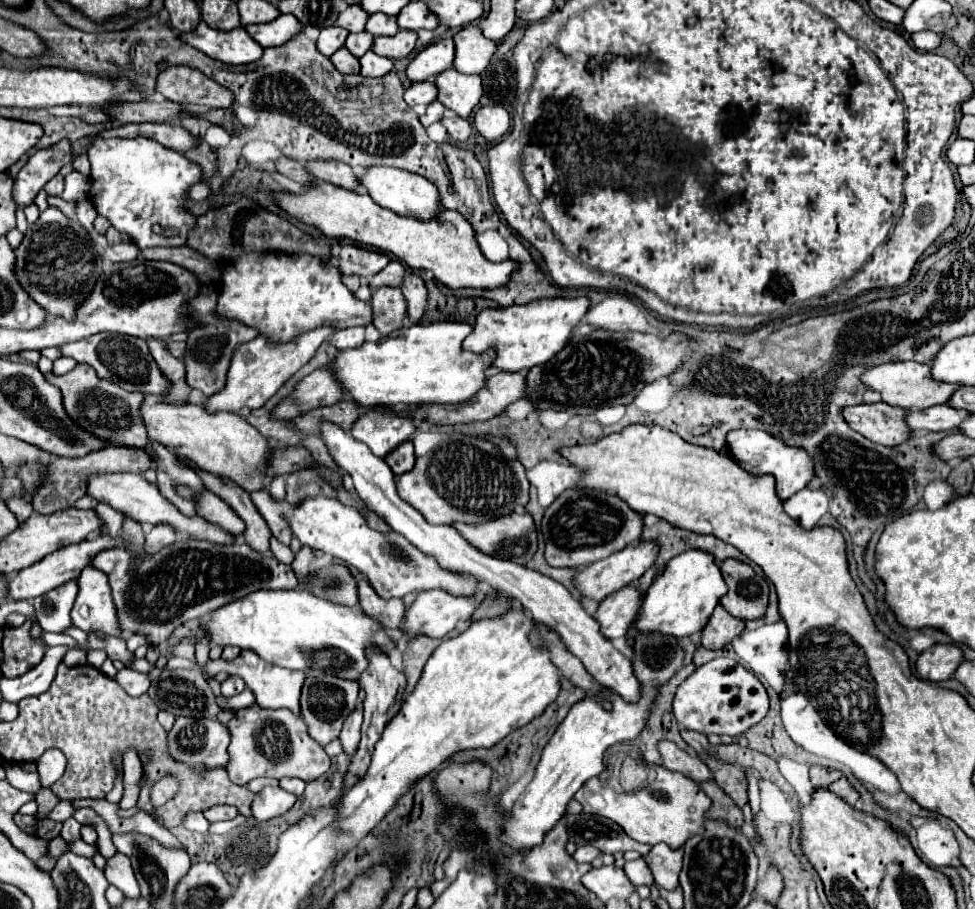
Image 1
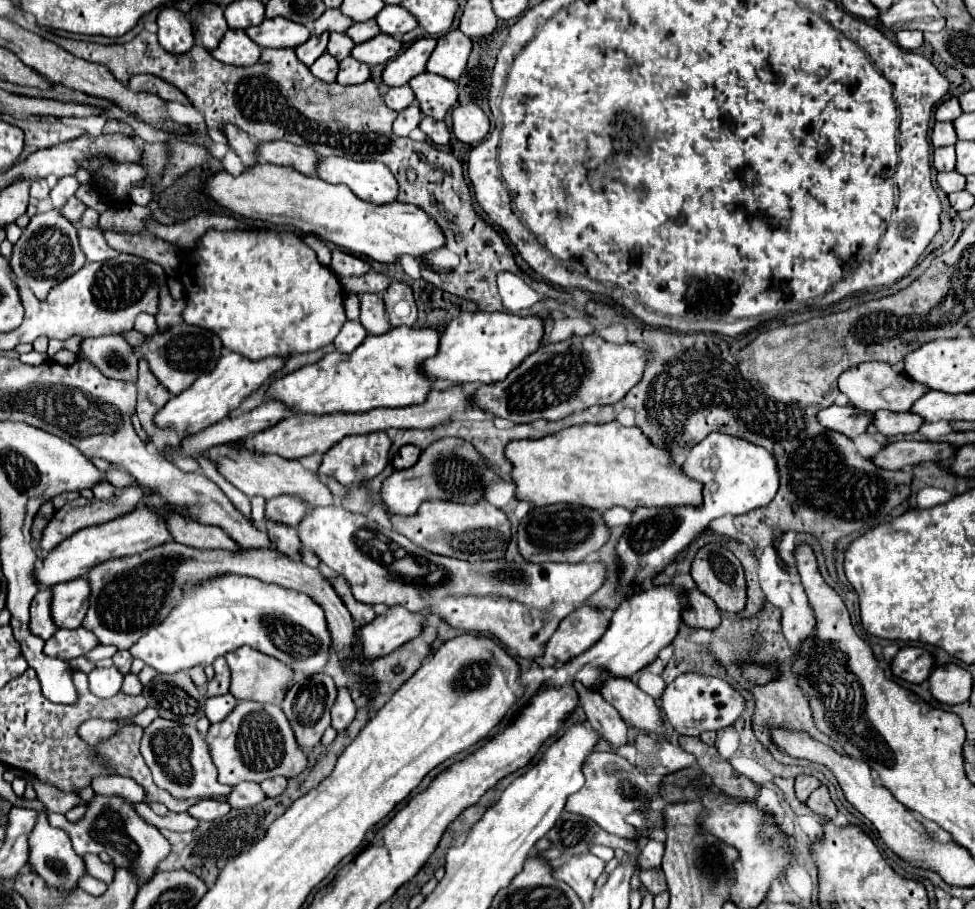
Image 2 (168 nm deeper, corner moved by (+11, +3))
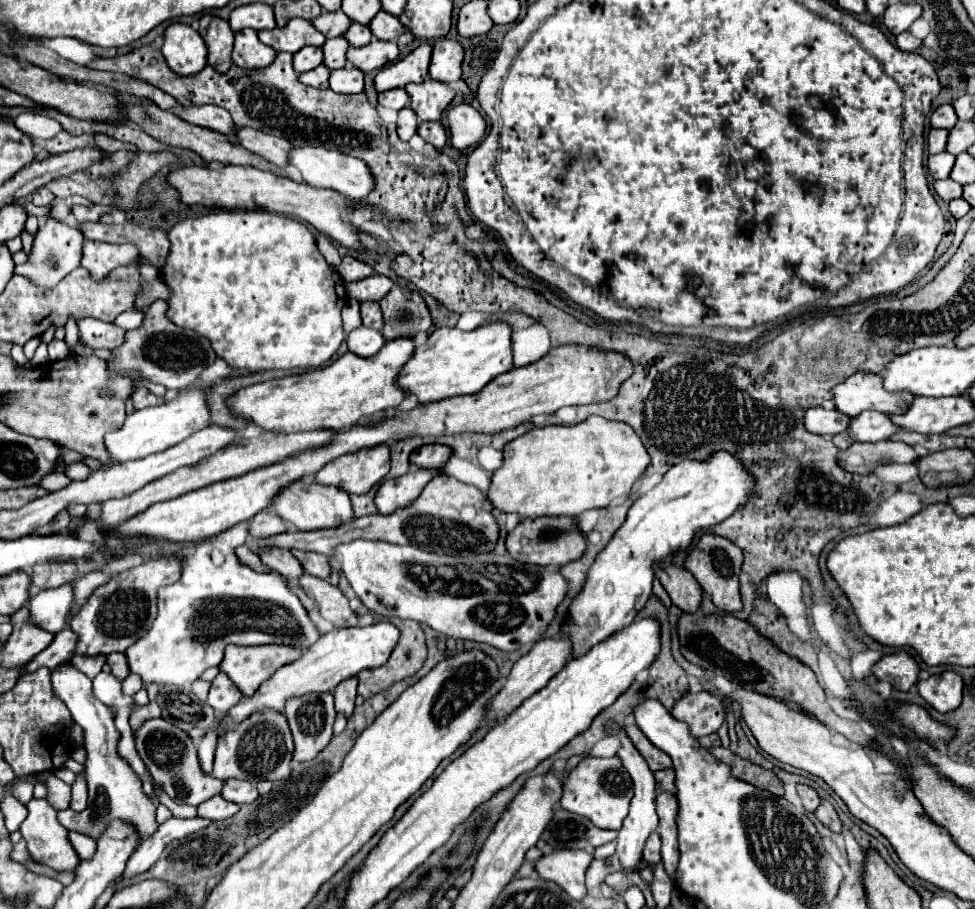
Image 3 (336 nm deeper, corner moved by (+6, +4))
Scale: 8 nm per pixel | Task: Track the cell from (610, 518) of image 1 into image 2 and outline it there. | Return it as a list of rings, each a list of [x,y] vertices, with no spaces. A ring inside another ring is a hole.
[[[549,504],[531,508],[517,530],[519,552],[527,562],[583,562],[591,552],[597,552],[611,536],[603,520],[603,512],[581,504]]]

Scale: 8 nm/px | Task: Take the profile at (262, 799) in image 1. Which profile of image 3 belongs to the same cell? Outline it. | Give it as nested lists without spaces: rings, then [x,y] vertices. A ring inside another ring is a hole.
[[[226,779],[224,781],[224,787],[220,791],[220,795],[226,799],[226,801],[232,801],[232,803],[252,803],[256,797],[258,797],[258,791],[256,787],[250,783],[250,781],[240,781],[240,779]]]

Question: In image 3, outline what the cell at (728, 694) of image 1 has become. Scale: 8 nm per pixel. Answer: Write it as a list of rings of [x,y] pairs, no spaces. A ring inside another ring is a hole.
[[[708,691],[686,693],[672,709],[672,715],[678,721],[690,725],[690,733],[696,739],[718,731],[718,727],[724,723],[724,713],[726,711],[718,695],[712,695]]]

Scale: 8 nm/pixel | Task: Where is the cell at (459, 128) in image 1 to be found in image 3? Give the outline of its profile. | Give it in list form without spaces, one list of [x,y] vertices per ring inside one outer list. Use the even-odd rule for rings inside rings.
[[[420,123],[418,125],[418,135],[426,141],[432,143],[434,147],[442,149],[446,145],[446,131],[442,127],[442,123]]]

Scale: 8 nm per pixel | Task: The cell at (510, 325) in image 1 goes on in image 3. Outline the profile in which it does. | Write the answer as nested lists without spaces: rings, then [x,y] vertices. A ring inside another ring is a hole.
[[[488,323],[474,331],[440,327],[428,337],[424,345],[414,349],[412,357],[398,373],[396,385],[406,393],[416,395],[420,405],[456,395],[472,395],[496,375],[512,369],[510,333],[512,331],[506,323]]]

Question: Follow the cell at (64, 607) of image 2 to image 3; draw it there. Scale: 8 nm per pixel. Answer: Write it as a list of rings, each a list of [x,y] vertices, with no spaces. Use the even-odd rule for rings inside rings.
[[[72,585],[56,591],[40,591],[30,599],[30,621],[50,633],[68,627],[68,607],[72,607]]]

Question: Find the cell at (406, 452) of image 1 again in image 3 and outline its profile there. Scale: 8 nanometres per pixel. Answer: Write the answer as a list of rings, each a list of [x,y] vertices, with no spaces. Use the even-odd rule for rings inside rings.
[[[424,445],[410,455],[410,463],[416,463],[424,469],[444,469],[452,455],[452,447],[448,445]]]

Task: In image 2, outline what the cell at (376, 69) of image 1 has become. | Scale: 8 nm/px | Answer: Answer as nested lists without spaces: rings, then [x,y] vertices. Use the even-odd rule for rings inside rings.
[[[349,56],[347,60],[343,60],[339,64],[339,74],[337,74],[337,82],[347,86],[347,84],[361,84],[371,76],[371,66],[355,60],[353,56]]]

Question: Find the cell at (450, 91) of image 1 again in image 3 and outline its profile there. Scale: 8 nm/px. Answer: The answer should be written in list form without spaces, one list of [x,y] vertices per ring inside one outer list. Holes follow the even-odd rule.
[[[426,79],[424,83],[408,83],[404,87],[410,95],[410,107],[422,121],[440,121],[442,111],[454,99],[454,91],[440,81]]]

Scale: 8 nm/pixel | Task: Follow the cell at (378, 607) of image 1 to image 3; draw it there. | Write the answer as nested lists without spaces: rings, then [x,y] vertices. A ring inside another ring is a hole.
[[[302,575],[298,579],[298,585],[310,595],[314,597],[314,601],[318,603],[320,615],[328,621],[334,623],[336,629],[344,629],[344,627],[354,627],[358,623],[358,615],[350,609],[346,595],[338,589],[332,587],[328,581],[324,579],[316,579],[312,575]]]

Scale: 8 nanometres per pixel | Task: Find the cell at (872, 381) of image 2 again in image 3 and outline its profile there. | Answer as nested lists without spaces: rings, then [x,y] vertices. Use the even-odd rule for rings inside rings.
[[[856,373],[848,377],[832,389],[832,399],[834,409],[848,417],[856,417],[866,409],[886,415],[904,413],[908,411],[908,403],[912,403],[910,395],[884,391],[882,377],[874,373]]]

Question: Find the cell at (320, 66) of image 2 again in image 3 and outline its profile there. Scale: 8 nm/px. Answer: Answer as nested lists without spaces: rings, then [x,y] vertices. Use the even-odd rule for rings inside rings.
[[[320,65],[308,73],[300,73],[298,79],[304,83],[304,85],[310,85],[310,87],[316,87],[316,89],[328,89],[328,77],[330,77],[330,71]]]

